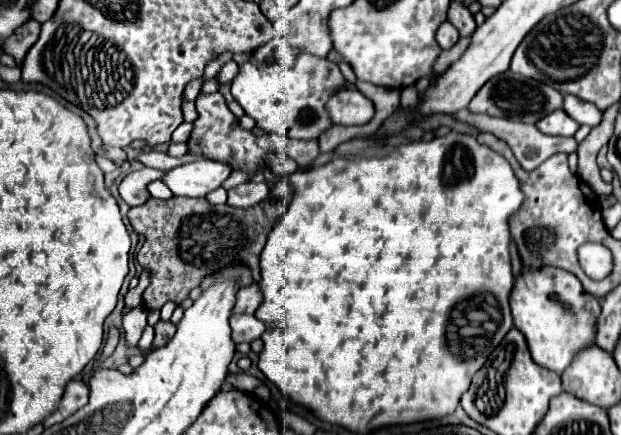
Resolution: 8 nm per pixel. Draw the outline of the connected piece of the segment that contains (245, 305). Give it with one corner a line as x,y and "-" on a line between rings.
252,283
250,287
238,289
236,303
234,303
232,313
248,313
248,315
254,315
254,311
260,305
260,299
262,297
260,297
260,291
258,291
258,283

